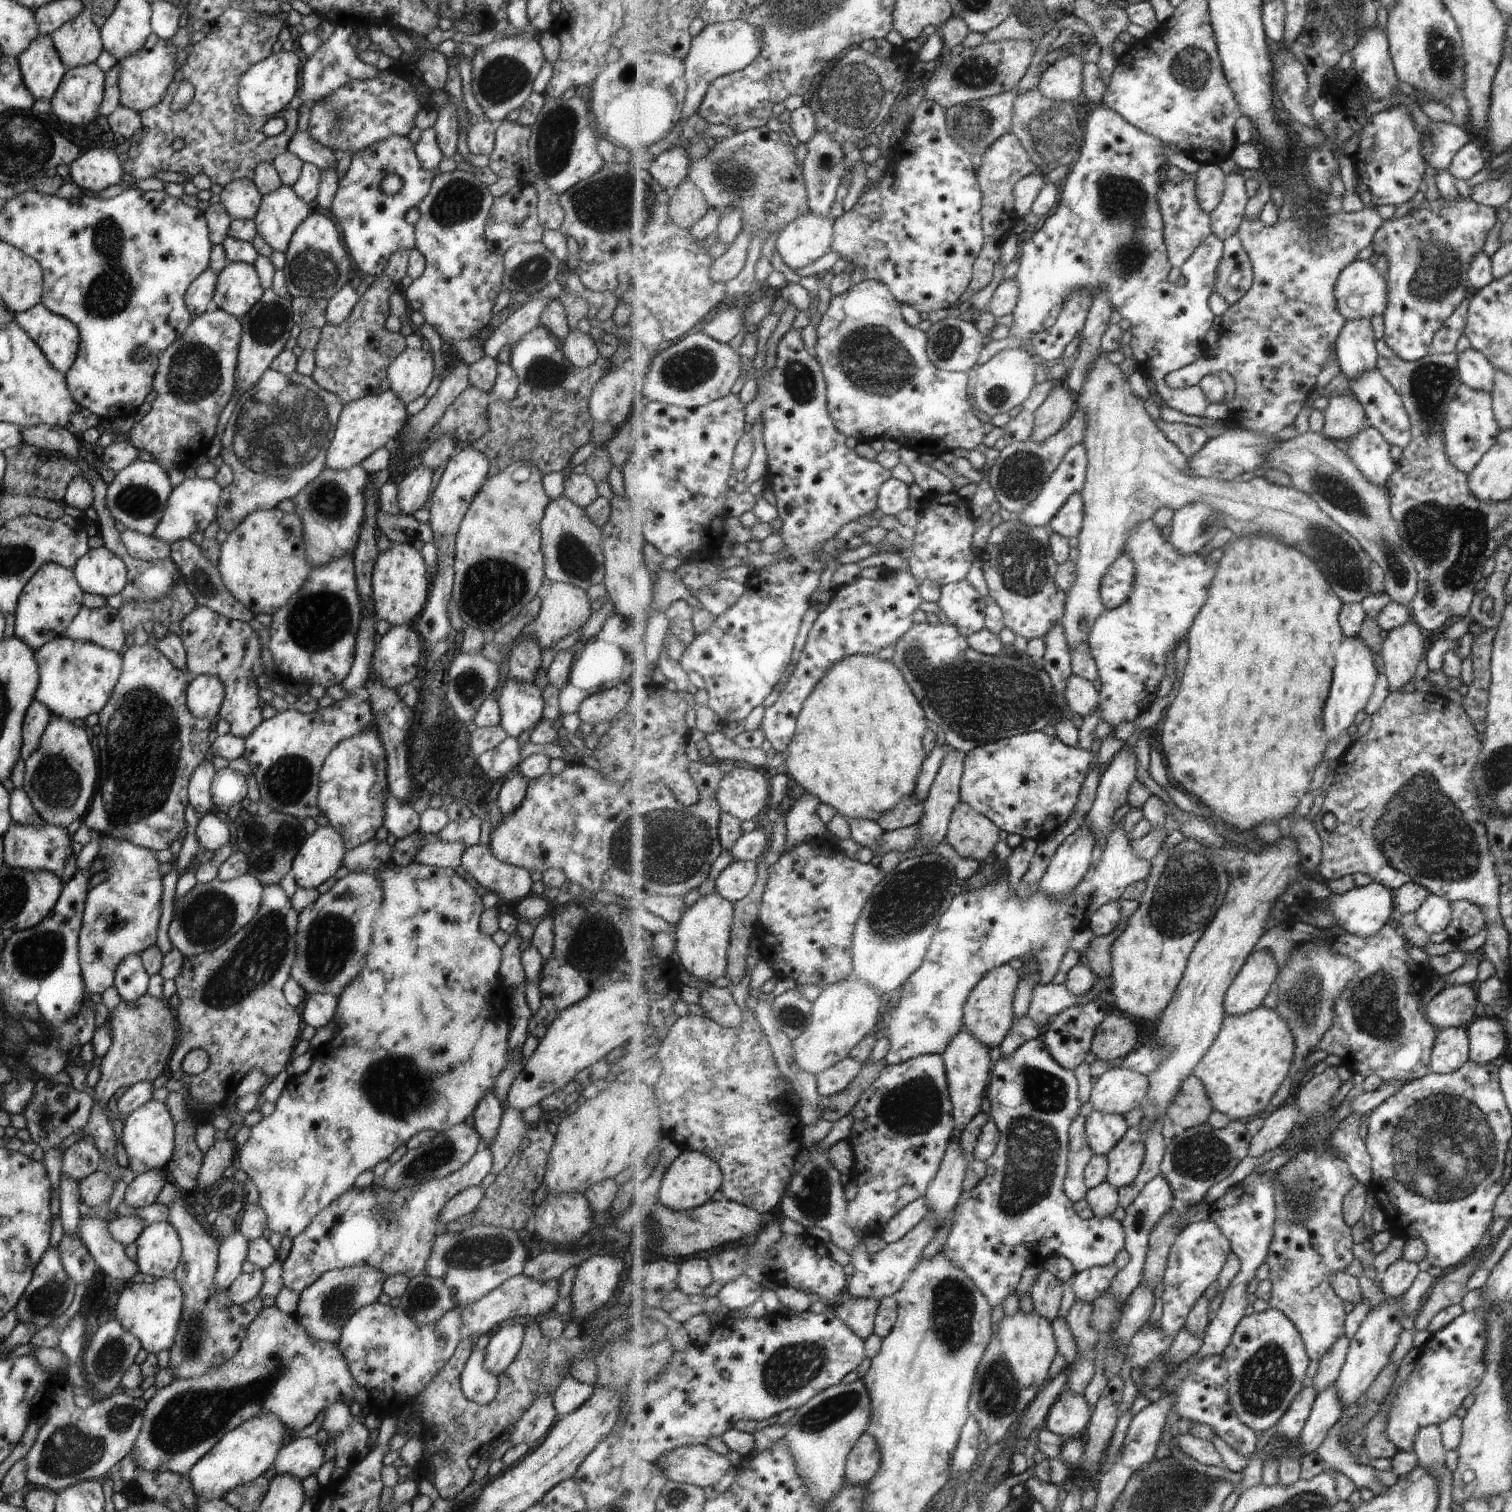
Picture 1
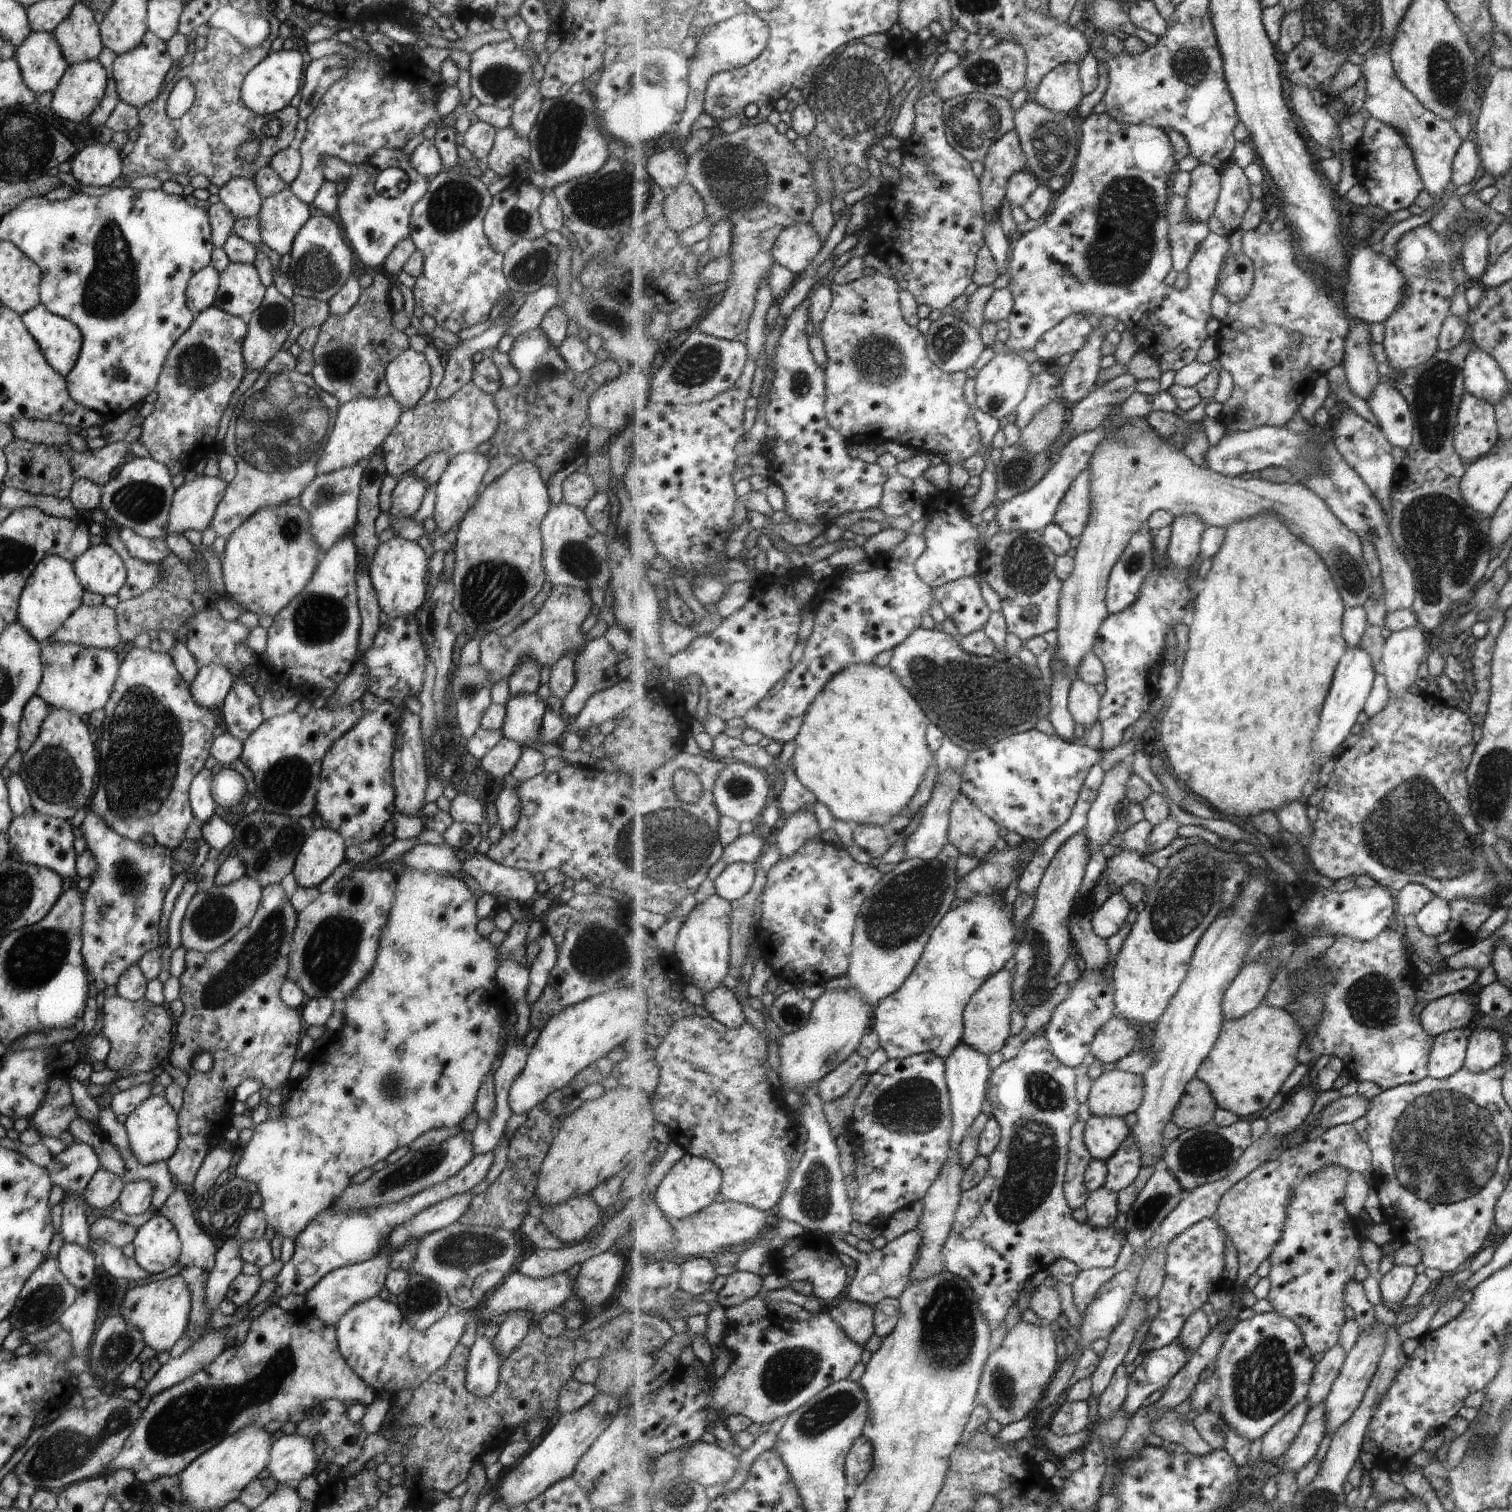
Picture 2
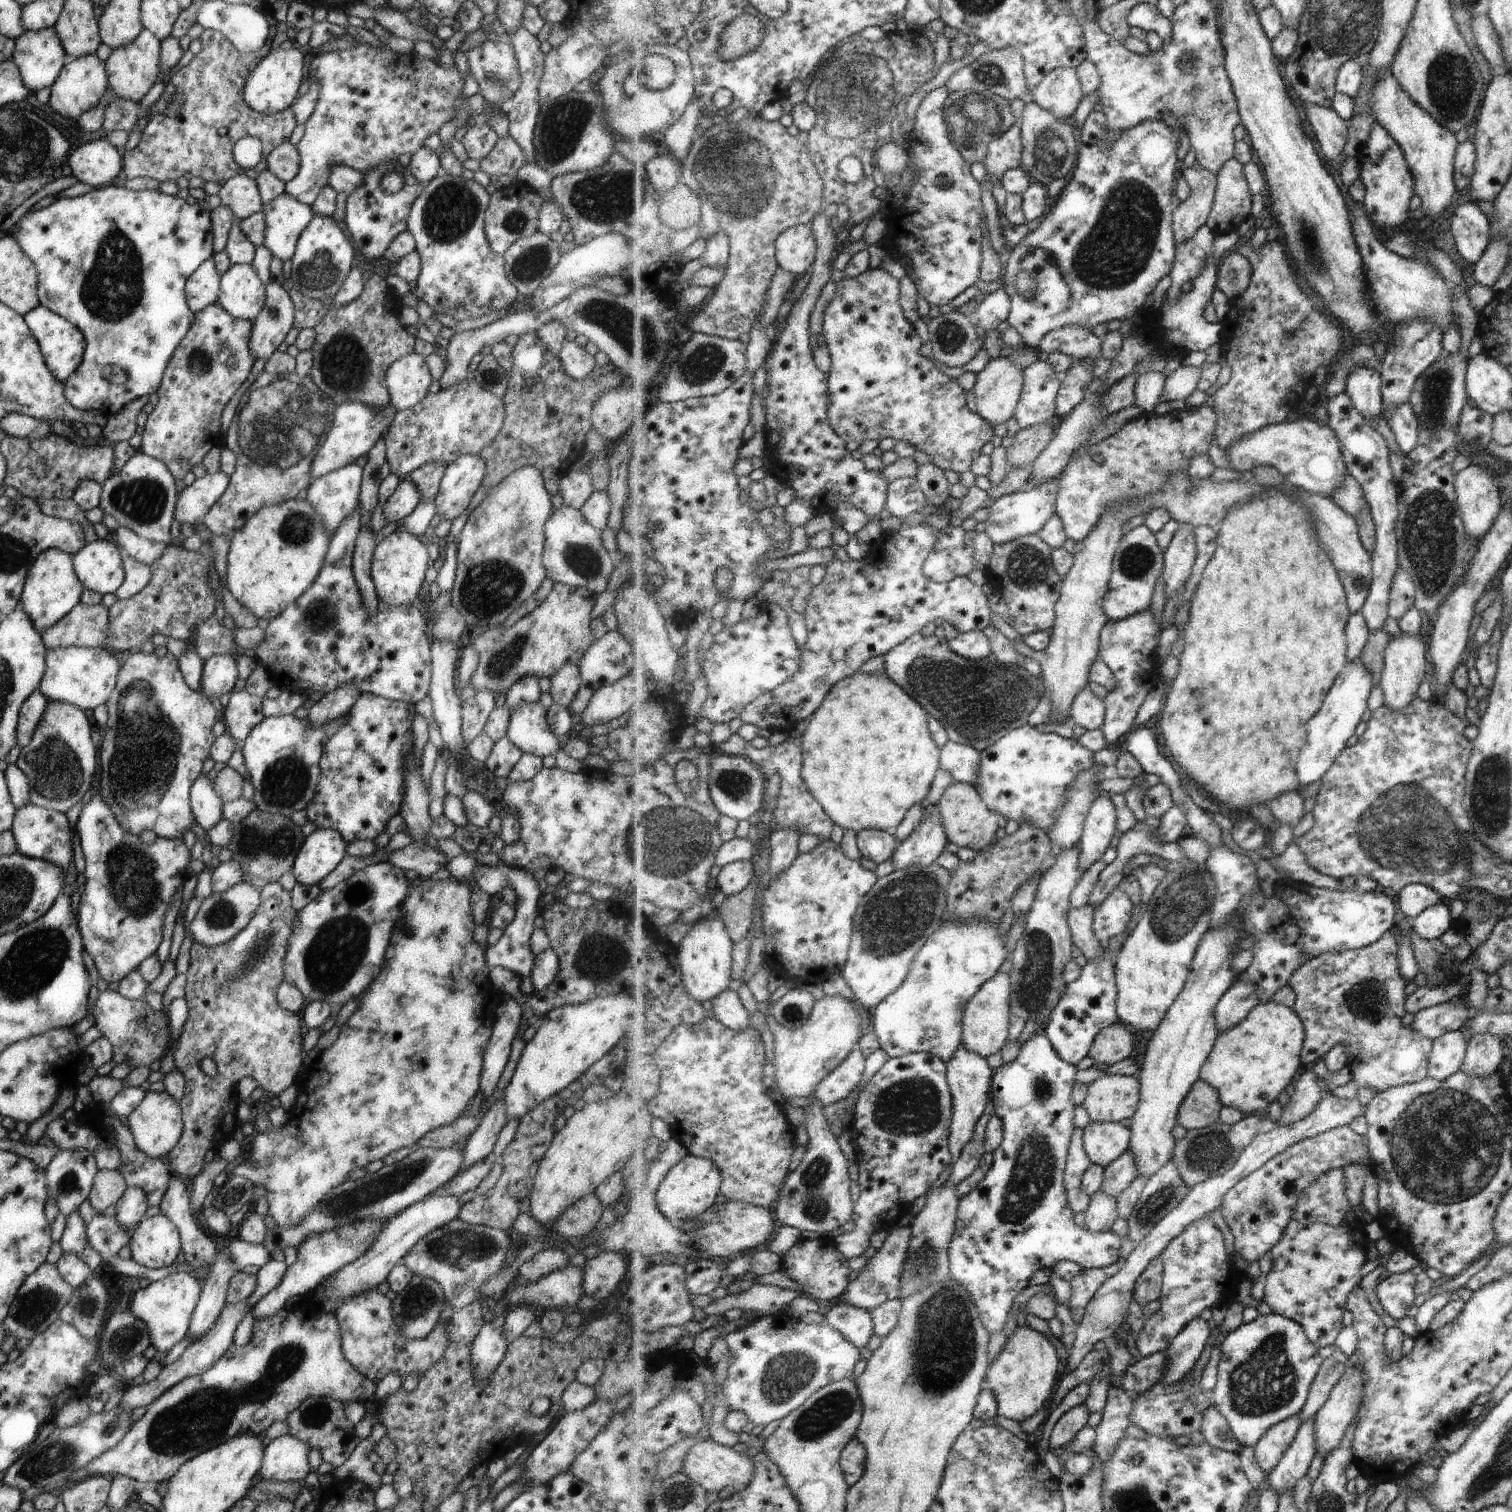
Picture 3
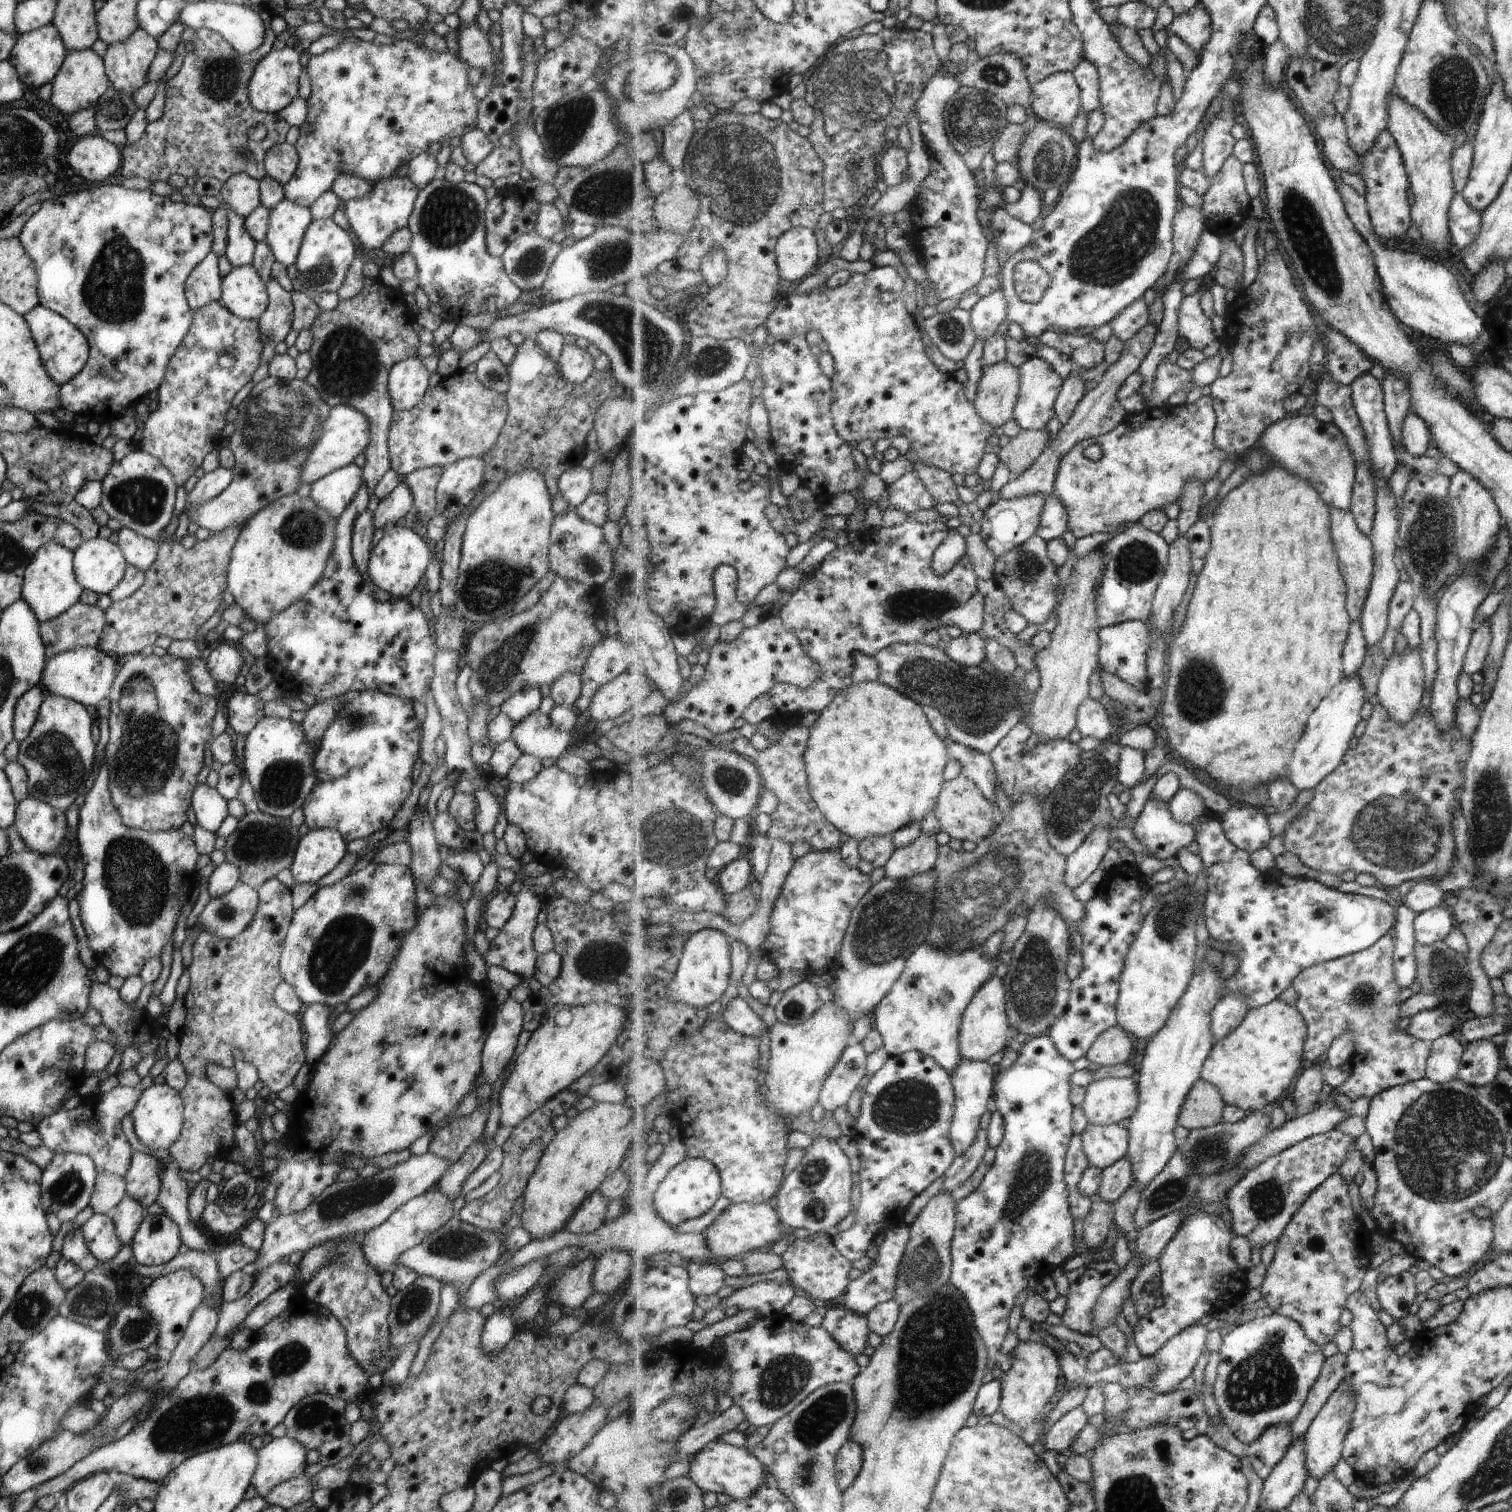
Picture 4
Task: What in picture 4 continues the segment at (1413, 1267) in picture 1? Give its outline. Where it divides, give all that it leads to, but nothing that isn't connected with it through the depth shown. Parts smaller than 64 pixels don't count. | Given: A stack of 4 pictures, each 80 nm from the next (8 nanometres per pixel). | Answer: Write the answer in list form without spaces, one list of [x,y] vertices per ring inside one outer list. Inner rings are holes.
[[[1405,1273],[1399,1276],[1387,1277],[1376,1289],[1378,1302],[1394,1320],[1401,1320],[1412,1312],[1413,1304],[1417,1303],[1416,1275]]]

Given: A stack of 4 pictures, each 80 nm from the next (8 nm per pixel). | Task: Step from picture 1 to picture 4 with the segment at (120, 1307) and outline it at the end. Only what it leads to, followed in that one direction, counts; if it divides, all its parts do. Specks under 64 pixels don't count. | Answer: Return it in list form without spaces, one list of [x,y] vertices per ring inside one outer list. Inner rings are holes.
[[[175,1269],[162,1277],[157,1277],[146,1288],[139,1299],[138,1306],[142,1307],[145,1313],[151,1315],[151,1318],[157,1323],[155,1344],[159,1348],[167,1348],[170,1351],[175,1348],[175,1345],[183,1336],[191,1313],[203,1296],[204,1290],[201,1281],[193,1276],[192,1272],[185,1269]]]

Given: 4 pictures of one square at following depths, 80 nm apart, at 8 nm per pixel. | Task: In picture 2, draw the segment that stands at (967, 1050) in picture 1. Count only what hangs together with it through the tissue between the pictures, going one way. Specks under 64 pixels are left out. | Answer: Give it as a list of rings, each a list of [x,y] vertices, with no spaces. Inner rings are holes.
[[[965,1039],[954,1048],[953,1052],[944,1058],[946,1060],[946,1077],[950,1095],[952,1096],[953,1128],[949,1138],[951,1153],[959,1155],[966,1132],[970,1130],[978,1116],[983,1112],[983,1102],[988,1100],[989,1082],[993,1070],[989,1069],[989,1055]]]

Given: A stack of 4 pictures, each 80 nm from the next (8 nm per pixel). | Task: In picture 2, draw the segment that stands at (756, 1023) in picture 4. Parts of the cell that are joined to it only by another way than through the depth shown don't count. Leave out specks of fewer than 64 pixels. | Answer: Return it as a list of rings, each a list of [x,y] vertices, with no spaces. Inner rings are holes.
[[[719,987],[710,993],[703,994],[704,1008],[711,1017],[722,1022],[730,1029],[738,1029],[747,1023],[740,995],[735,989]]]

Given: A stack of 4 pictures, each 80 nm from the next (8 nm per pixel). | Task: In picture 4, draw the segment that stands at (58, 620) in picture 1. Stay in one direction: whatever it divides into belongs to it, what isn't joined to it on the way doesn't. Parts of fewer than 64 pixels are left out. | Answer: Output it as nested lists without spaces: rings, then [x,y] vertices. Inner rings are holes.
[[[50,542],[42,544],[24,568],[21,596],[32,608],[39,624],[55,618],[78,601],[82,588],[75,578],[72,567],[72,552],[60,544]]]

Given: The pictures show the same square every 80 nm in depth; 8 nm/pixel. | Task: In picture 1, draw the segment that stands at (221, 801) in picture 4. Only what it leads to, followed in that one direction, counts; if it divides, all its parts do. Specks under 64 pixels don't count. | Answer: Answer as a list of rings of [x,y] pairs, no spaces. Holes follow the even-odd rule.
[[[203,759],[191,773],[188,780],[188,803],[194,808],[198,817],[213,808],[210,784],[215,774],[211,762]]]

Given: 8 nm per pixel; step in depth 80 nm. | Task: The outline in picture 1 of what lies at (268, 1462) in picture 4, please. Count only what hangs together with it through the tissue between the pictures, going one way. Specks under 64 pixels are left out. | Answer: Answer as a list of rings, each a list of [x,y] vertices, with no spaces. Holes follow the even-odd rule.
[[[298,1437],[296,1440],[291,1440],[291,1442],[286,1438],[283,1444],[279,1447],[271,1468],[275,1469],[276,1474],[287,1473],[288,1475],[293,1475],[299,1480],[302,1480],[309,1475],[314,1475],[317,1472],[317,1469],[324,1463],[324,1448],[325,1447],[313,1437]]]

